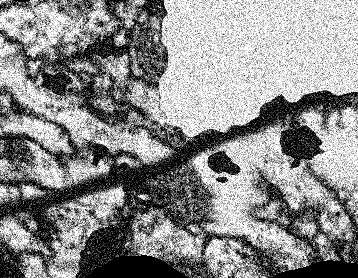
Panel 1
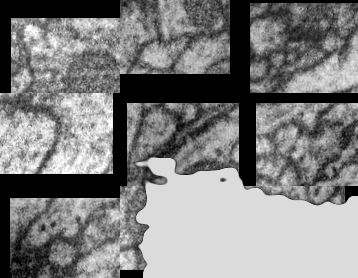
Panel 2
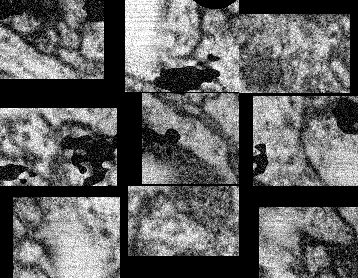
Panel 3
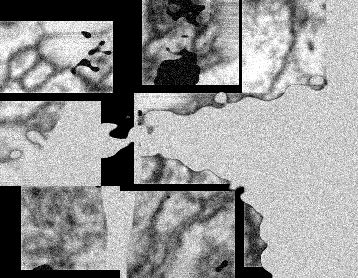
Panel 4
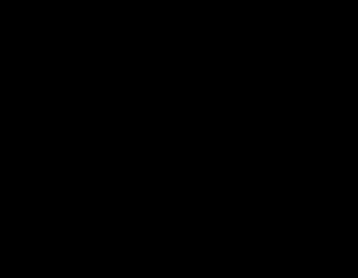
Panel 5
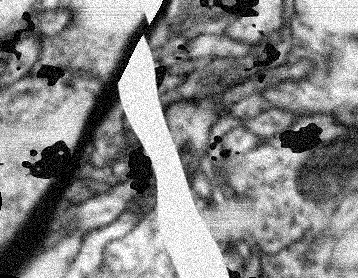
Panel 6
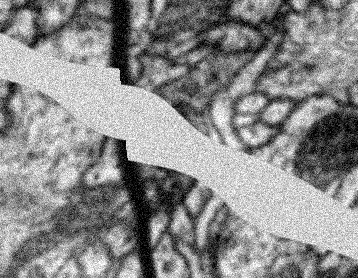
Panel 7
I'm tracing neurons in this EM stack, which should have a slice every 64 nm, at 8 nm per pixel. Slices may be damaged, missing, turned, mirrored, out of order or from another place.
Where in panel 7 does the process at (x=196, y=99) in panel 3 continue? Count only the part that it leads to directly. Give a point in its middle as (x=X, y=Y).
(x=198, y=54)

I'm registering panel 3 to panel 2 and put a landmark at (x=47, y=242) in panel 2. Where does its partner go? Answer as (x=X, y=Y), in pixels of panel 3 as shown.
(x=338, y=251)

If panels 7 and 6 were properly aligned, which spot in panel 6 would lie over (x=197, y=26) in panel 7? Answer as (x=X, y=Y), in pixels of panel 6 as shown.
(x=206, y=34)

